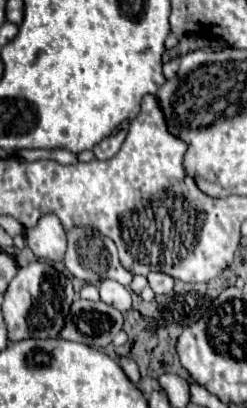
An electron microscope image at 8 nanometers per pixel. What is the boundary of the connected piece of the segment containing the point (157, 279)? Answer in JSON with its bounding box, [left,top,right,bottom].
[148,273,174,295]

